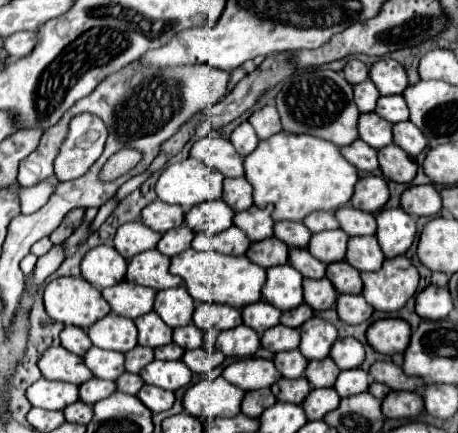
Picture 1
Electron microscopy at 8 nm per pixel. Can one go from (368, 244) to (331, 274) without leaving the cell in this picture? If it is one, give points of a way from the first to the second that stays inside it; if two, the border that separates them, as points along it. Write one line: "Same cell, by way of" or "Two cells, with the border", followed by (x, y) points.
Two cells, with the border (346, 259), (348, 261), (348, 264), (351, 264), (354, 268), (356, 268), (356, 270), (359, 270), (361, 273)

